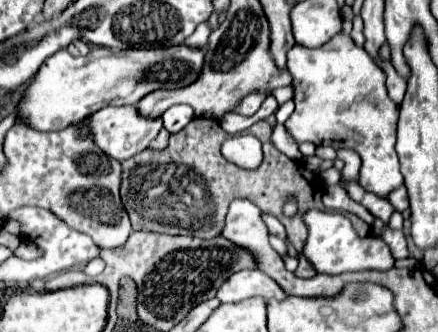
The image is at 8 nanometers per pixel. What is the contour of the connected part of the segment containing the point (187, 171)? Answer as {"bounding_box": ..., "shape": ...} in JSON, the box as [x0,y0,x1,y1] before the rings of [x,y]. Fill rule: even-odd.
{"bounding_box":[120,119,324,253],"shape":[[[196,119],[188,123],[182,131],[172,133],[170,145],[164,151],[144,149],[136,157],[130,157],[122,163],[120,195],[130,215],[132,227],[142,231],[154,231],[154,233],[190,235],[190,237],[196,235],[202,239],[212,239],[212,237],[218,237],[224,229],[224,219],[226,219],[230,201],[236,197],[242,197],[242,199],[250,199],[264,213],[278,217],[280,223],[286,227],[288,241],[294,245],[298,253],[302,253],[302,247],[308,235],[308,229],[304,227],[304,221],[302,221],[304,211],[308,209],[324,211],[322,179],[314,175],[312,171],[306,171],[306,167],[302,167],[300,161],[288,159],[270,143],[272,125],[268,121],[258,121],[244,131],[262,139],[264,161],[256,169],[242,169],[226,161],[216,145],[224,143],[224,139],[228,139],[228,133],[220,129],[216,119],[210,119],[212,125],[206,125],[200,121],[202,119]],[[288,195],[298,197],[298,215],[294,217],[282,215],[282,205]]]}

